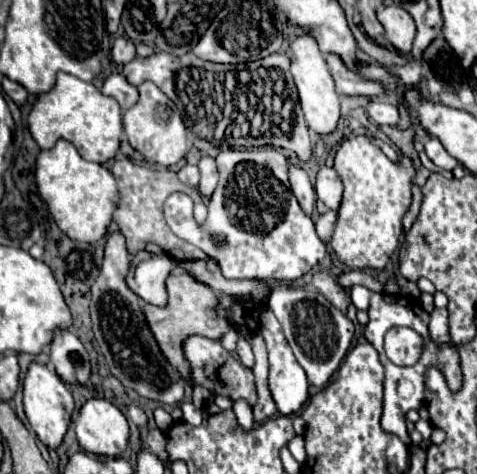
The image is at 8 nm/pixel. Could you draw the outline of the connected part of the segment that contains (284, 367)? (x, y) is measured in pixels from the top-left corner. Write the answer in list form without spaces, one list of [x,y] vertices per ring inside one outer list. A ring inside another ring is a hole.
[[[268,307],[262,309],[260,313],[260,333],[268,345],[268,355],[270,355],[270,391],[272,391],[272,397],[278,405],[278,411],[282,415],[296,415],[302,405],[308,401],[308,395],[310,395],[310,383],[306,379],[306,373],[304,369],[300,367],[300,363],[296,361],[292,349],[288,347],[288,341],[282,333],[282,327],[278,323],[278,319],[272,315],[272,311]]]

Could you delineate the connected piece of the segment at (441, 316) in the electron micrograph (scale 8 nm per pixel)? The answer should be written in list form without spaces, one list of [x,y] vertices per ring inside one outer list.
[[[434,308],[430,313],[428,325],[429,335],[434,343],[453,345],[449,335],[449,321],[447,308]]]

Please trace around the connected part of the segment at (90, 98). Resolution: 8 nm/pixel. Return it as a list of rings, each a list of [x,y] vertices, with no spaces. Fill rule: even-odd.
[[[58,73],[56,87],[50,93],[38,95],[28,117],[28,129],[42,149],[52,149],[58,139],[66,139],[86,161],[106,163],[118,153],[124,127],[116,99],[102,95],[92,83],[86,83],[68,73]]]

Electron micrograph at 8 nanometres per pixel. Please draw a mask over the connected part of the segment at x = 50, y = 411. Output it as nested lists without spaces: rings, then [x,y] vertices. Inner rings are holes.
[[[32,363],[26,373],[26,379],[24,379],[24,411],[30,421],[30,427],[38,435],[38,439],[46,447],[58,449],[68,431],[68,425],[70,425],[70,417],[74,411],[74,399],[72,399],[68,387],[60,381],[60,377],[52,369]]]

